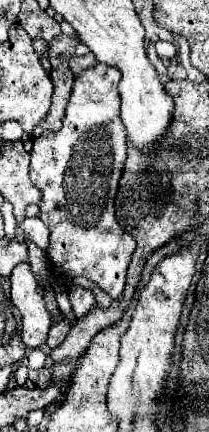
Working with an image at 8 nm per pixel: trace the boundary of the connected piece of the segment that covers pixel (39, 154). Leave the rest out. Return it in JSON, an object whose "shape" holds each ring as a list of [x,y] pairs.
{"shape":[[[95,63],[87,71],[75,77],[73,91],[67,105],[67,115],[63,117],[63,127],[57,133],[45,133],[33,139],[31,151],[31,181],[43,193],[39,203],[39,219],[43,219],[51,229],[51,243],[49,243],[49,263],[57,277],[57,281],[67,283],[75,275],[91,279],[95,285],[105,289],[111,299],[121,299],[125,287],[125,275],[135,251],[135,241],[131,235],[119,229],[115,219],[115,195],[119,187],[119,179],[123,175],[125,159],[127,159],[127,131],[121,121],[121,101],[119,101],[119,69]]]}

